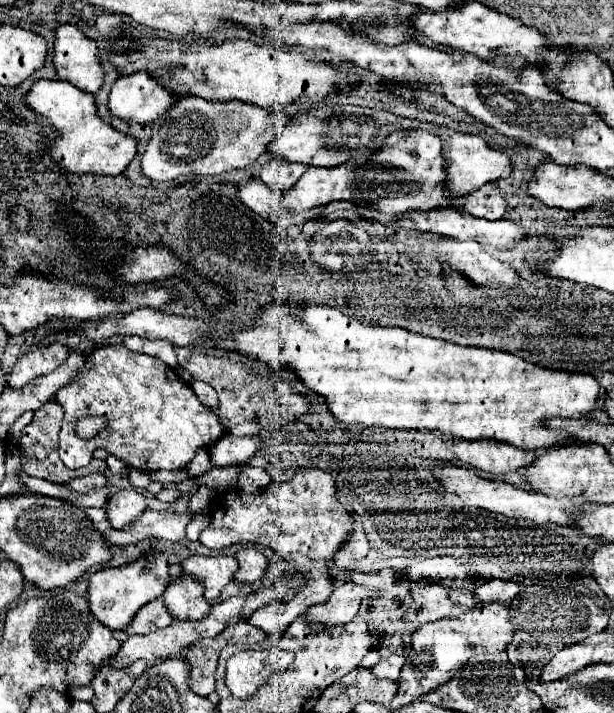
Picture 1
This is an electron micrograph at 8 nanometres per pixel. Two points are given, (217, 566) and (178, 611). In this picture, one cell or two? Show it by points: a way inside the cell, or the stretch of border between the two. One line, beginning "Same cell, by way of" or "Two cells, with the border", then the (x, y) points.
Two cells, with the border (179, 574), (184, 576), (191, 576), (193, 579), (201, 581), (205, 588), (205, 596), (207, 598), (207, 601), (213, 603)

